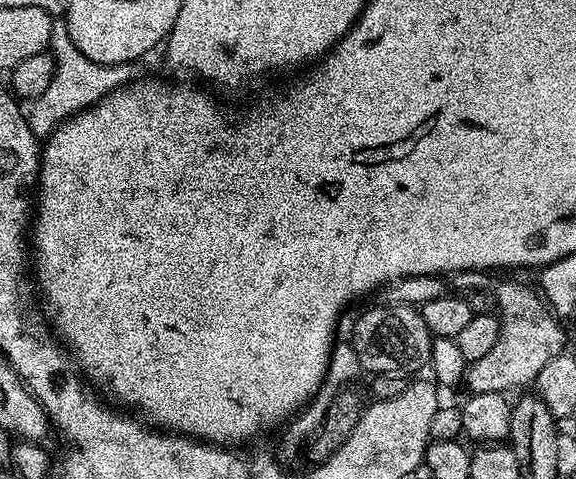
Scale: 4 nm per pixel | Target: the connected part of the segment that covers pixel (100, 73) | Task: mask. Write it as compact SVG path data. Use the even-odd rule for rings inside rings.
M63 16L53 18L49 45L49 52L55 64L55 74L40 98L32 101L27 118L32 132L39 138L48 137L57 128L57 125L64 123L69 117L83 109L97 104L115 89L130 83L135 76L132 63L99 64L87 58L82 51L74 46Z

